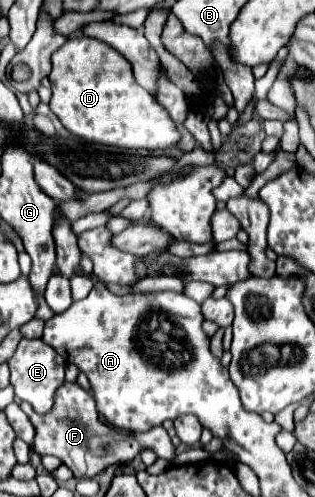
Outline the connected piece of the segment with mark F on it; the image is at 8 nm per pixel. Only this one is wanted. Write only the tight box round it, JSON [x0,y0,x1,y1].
[19,382,175,480]

